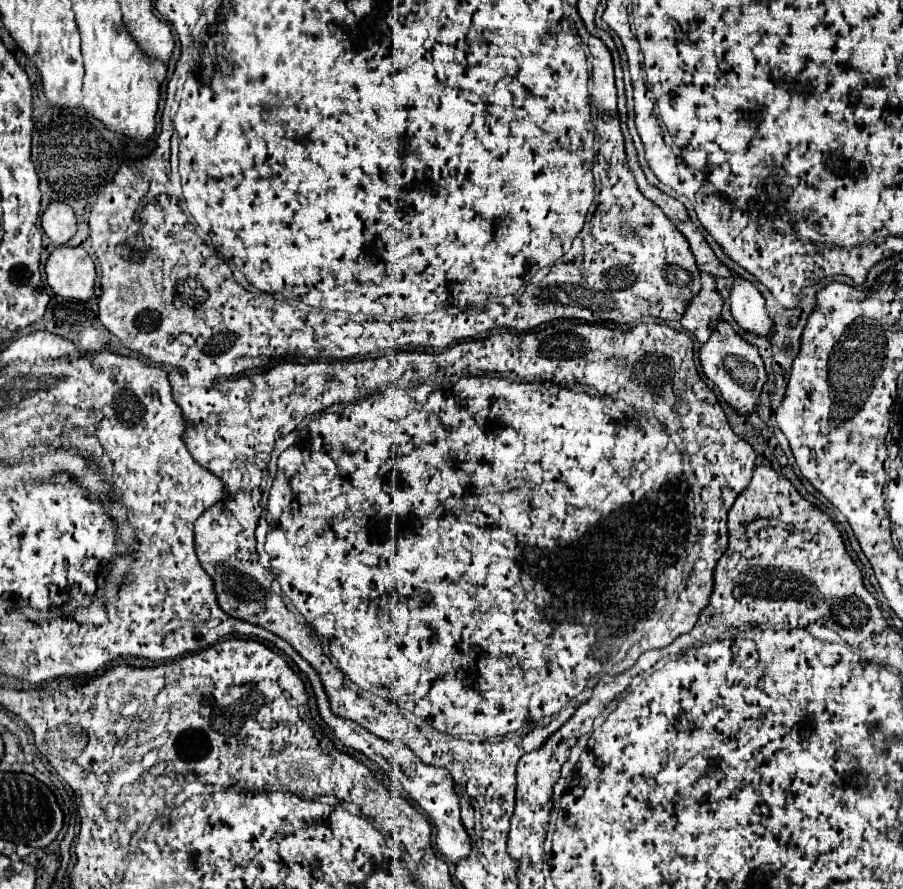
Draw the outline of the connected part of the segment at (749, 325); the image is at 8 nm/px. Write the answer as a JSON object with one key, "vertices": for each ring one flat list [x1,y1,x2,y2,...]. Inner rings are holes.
{"vertices":[[734,275,734,287,730,295,730,307,734,321,748,333,756,337,770,337,774,331,774,323,768,317,764,297,750,283]]}

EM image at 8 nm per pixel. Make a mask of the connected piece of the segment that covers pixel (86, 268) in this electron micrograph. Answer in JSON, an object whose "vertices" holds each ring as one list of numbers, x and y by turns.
{"vertices":[[56,247,46,261,46,281,64,299,88,301,94,297,94,261,82,247]]}

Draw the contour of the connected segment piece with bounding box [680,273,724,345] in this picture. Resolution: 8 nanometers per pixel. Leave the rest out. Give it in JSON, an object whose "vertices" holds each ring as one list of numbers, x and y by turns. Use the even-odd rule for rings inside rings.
{"vertices":[[702,273,702,289,680,319,682,329,696,335,704,345,710,339,710,333,714,331,718,319,722,317,722,305,724,301,716,291,716,279,712,279,708,273]]}

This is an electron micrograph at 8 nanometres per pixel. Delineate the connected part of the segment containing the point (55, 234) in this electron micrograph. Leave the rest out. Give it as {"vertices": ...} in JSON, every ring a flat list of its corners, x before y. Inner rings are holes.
{"vertices":[[54,201,42,215,42,229,56,245,66,245,76,233,76,217,68,205]]}

